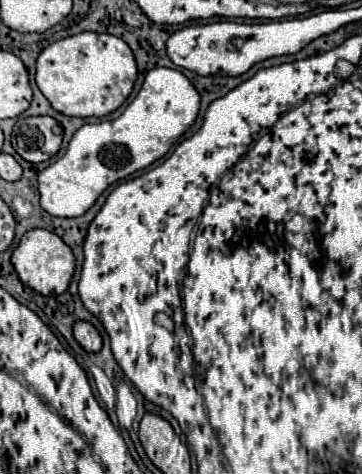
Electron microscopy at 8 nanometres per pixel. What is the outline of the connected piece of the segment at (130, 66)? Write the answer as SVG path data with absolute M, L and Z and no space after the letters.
M81 32L49 44L39 54L35 80L57 112L79 118L101 118L115 112L131 94L137 80L137 64L131 48L121 38Z

